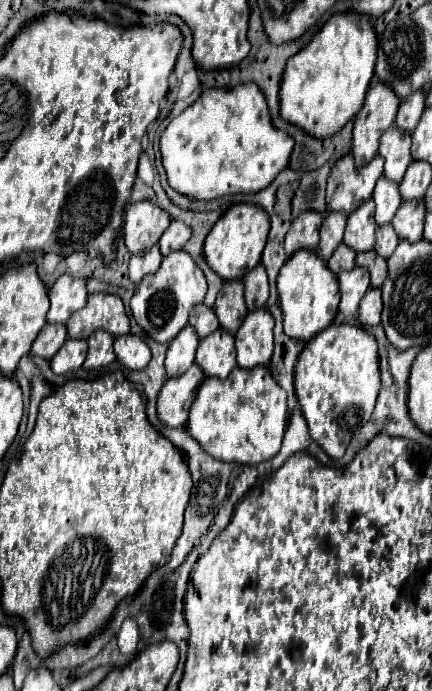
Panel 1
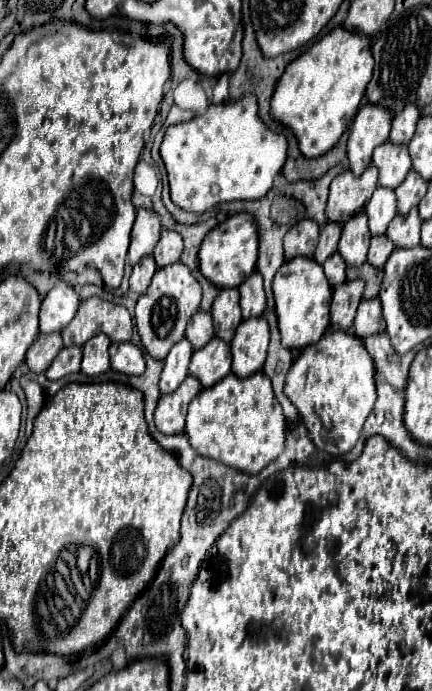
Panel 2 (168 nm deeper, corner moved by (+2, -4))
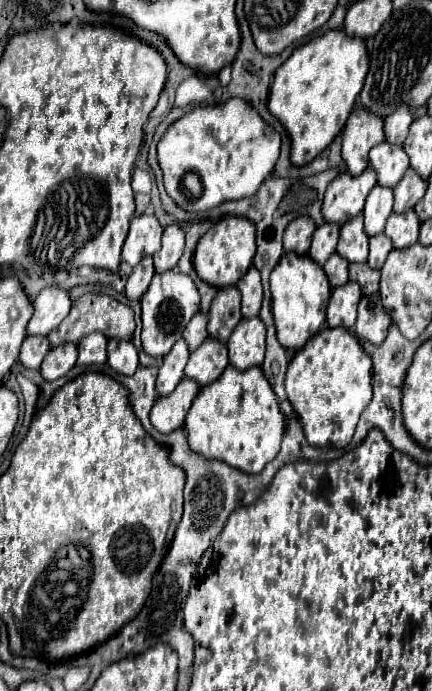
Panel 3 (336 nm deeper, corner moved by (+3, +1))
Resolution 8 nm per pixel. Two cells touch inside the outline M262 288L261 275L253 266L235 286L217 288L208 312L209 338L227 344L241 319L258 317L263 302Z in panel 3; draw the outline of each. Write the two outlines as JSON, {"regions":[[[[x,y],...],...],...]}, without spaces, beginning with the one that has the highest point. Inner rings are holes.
{"regions":[[[[250,266],[246,275],[238,280],[235,287],[241,293],[241,314],[243,318],[258,317],[263,302],[263,286],[258,270]]],[[[234,285],[217,288],[217,294],[208,312],[208,319],[209,338],[218,339],[219,343],[227,344],[238,322],[243,319],[240,290]]]]}

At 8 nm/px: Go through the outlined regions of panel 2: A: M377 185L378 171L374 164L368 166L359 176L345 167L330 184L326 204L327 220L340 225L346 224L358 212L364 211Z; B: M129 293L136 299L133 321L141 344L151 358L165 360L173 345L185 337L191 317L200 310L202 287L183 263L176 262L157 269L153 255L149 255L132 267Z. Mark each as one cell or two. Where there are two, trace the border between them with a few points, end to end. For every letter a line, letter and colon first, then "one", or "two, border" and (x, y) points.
A: one
B: two, border (157, 269), (150, 279), (148, 288), (136, 299)

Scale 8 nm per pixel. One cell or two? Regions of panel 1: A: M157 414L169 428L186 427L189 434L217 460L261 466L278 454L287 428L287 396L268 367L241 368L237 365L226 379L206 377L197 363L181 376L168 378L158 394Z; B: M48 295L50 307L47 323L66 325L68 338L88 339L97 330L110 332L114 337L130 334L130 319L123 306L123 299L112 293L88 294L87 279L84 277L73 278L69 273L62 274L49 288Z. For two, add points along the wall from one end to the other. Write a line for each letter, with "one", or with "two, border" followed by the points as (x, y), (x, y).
A: two, border (205, 376), (198, 385), (188, 410), (186, 426)
B: two, border (88, 294), (85, 305), (81, 309), (77, 309), (66, 320), (66, 324)

